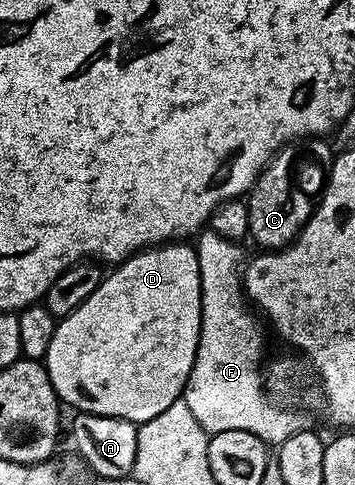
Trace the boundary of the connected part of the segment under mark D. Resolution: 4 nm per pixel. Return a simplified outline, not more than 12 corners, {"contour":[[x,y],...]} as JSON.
{"contour":[[186,241],[117,264],[58,320],[63,404],[152,421],[200,341]]}

